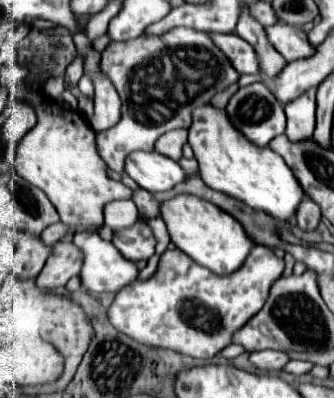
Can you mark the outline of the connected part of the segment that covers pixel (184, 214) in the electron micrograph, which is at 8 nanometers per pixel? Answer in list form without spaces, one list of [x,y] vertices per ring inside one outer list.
[[[176,195],[174,199],[162,201],[160,217],[166,223],[170,241],[180,251],[190,255],[198,265],[208,267],[218,275],[228,275],[228,273],[234,273],[238,267],[242,267],[242,263],[246,261],[246,255],[254,247],[252,239],[246,235],[242,225],[232,215],[216,207],[214,203],[202,201],[200,197],[194,197],[194,195]]]

